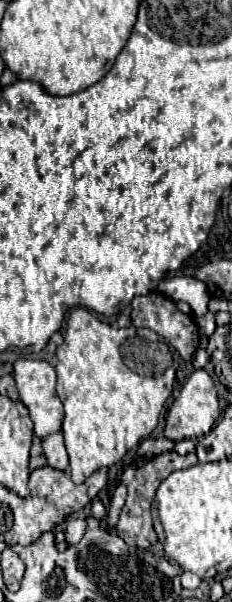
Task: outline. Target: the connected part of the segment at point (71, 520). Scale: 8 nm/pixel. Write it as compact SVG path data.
M68 517L66 519L66 541L68 545L76 545L82 535L86 531L86 521L80 519L80 517Z

